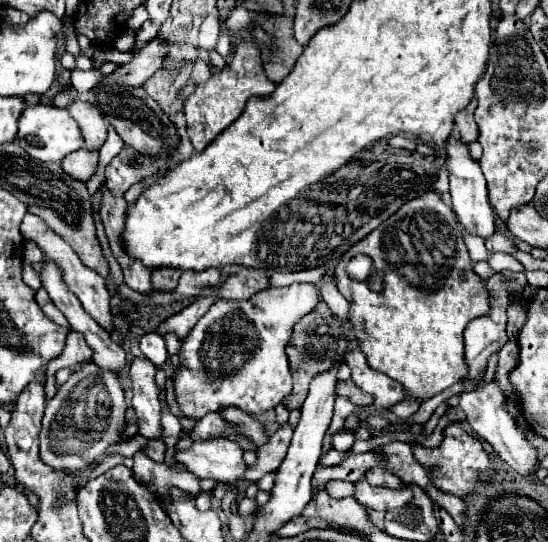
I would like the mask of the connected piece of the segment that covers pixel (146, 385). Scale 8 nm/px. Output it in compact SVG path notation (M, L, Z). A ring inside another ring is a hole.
M132 358L130 364L130 382L132 382L132 408L138 416L138 432L150 440L160 438L160 400L158 386L154 382L156 366L146 358Z

